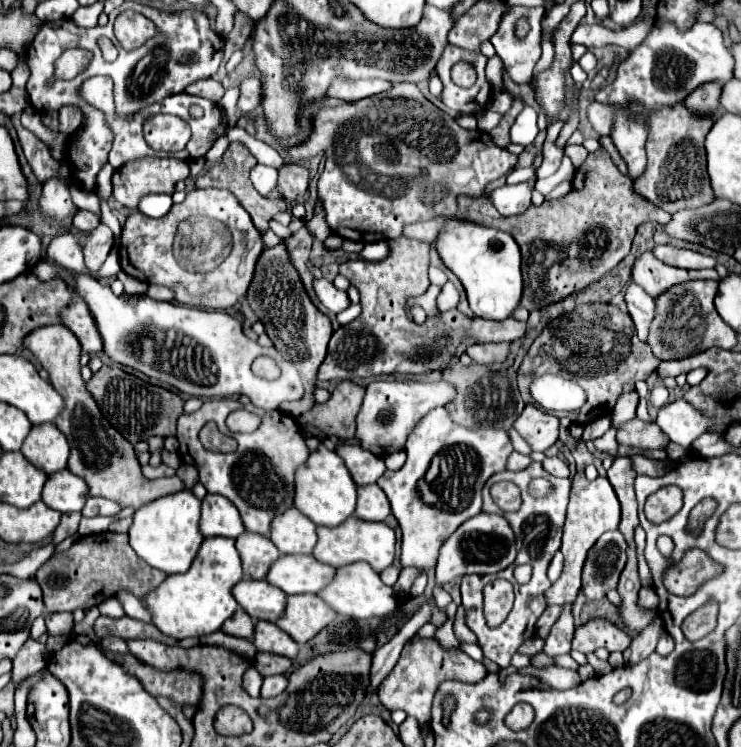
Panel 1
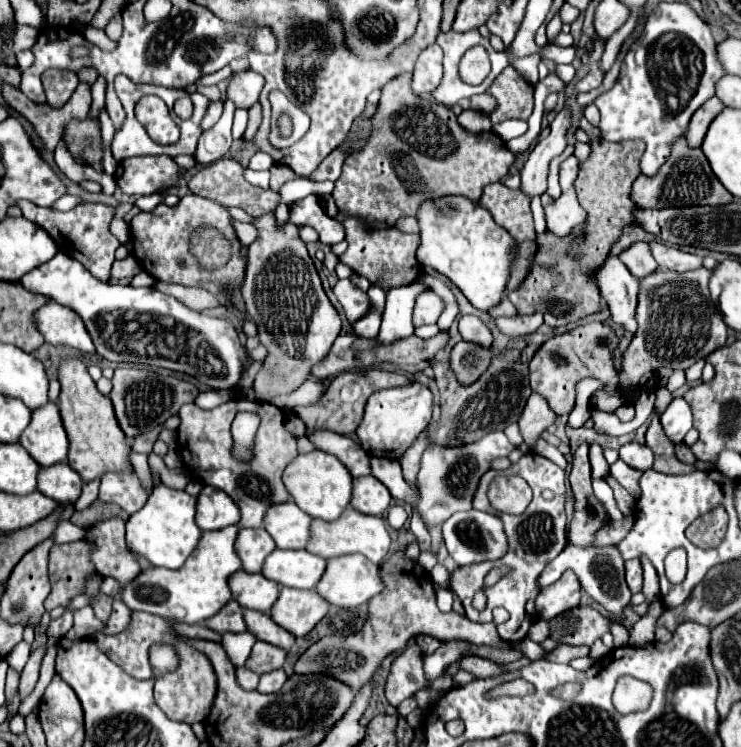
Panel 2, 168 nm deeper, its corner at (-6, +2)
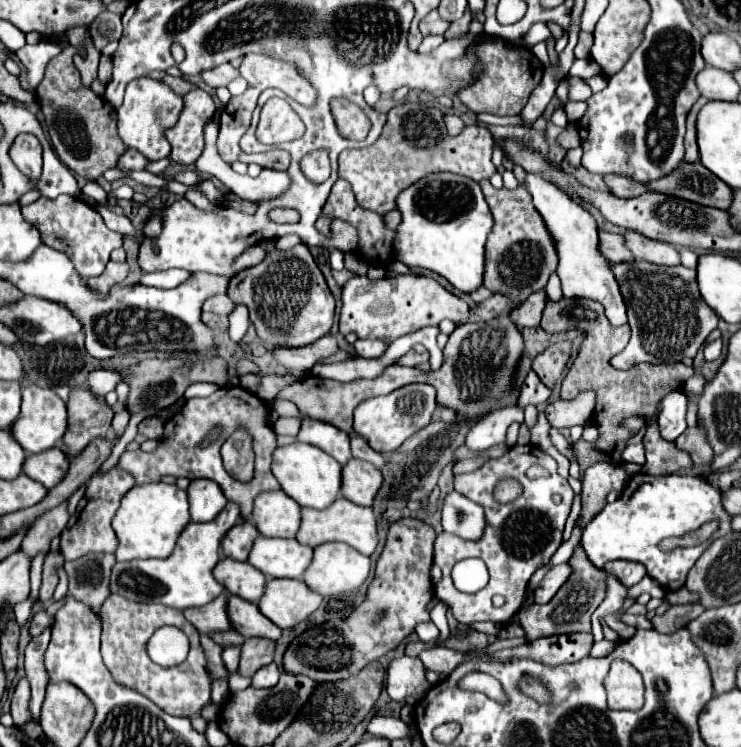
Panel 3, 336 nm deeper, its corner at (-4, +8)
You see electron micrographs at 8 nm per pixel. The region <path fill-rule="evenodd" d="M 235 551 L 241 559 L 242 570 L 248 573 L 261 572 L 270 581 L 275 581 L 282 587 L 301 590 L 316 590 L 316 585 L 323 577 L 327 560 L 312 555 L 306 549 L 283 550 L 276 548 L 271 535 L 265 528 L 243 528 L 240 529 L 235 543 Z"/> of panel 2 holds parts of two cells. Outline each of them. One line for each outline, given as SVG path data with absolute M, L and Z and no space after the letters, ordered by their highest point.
M265 528L240 529L235 551L241 559L242 570L259 573L268 555L276 549L275 543Z
M276 548L268 555L261 572L270 581L282 587L316 590L323 577L327 560L312 555L306 549L283 550Z

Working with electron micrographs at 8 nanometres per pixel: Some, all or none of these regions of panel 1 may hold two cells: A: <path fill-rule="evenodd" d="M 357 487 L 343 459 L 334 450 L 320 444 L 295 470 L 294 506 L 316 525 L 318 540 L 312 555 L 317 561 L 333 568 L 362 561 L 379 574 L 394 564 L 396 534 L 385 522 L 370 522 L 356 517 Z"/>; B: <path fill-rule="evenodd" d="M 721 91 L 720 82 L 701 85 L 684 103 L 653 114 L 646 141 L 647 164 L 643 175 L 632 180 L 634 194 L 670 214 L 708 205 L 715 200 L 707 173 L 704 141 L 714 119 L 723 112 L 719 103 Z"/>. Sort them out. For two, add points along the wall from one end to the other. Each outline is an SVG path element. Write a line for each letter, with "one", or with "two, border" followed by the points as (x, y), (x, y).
A: two, border (354, 514), (351, 514), (335, 526), (316, 526)
B: two, border (684, 103), (687, 110), (693, 116), (707, 117), (713, 120)

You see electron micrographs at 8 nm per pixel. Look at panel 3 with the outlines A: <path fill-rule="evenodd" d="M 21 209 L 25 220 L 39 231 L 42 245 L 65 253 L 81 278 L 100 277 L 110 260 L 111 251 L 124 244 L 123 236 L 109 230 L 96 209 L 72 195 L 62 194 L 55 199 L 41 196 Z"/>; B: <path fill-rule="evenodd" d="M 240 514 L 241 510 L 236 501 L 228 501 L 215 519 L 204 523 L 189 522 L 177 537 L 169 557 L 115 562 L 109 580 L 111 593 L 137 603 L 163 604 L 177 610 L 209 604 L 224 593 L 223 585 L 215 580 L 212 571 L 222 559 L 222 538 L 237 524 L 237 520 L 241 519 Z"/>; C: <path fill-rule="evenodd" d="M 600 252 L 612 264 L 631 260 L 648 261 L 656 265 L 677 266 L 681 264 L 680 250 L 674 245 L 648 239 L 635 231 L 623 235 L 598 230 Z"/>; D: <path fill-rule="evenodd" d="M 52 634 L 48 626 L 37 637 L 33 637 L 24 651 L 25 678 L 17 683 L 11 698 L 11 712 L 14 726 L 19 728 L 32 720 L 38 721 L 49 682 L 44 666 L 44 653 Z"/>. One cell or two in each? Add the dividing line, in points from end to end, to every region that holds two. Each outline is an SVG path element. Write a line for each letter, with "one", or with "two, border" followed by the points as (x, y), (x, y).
A: one
B: one
C: two, border (622, 235), (623, 243), (634, 259)
D: two, border (25, 678), (30, 688), (28, 707), (32, 719)

